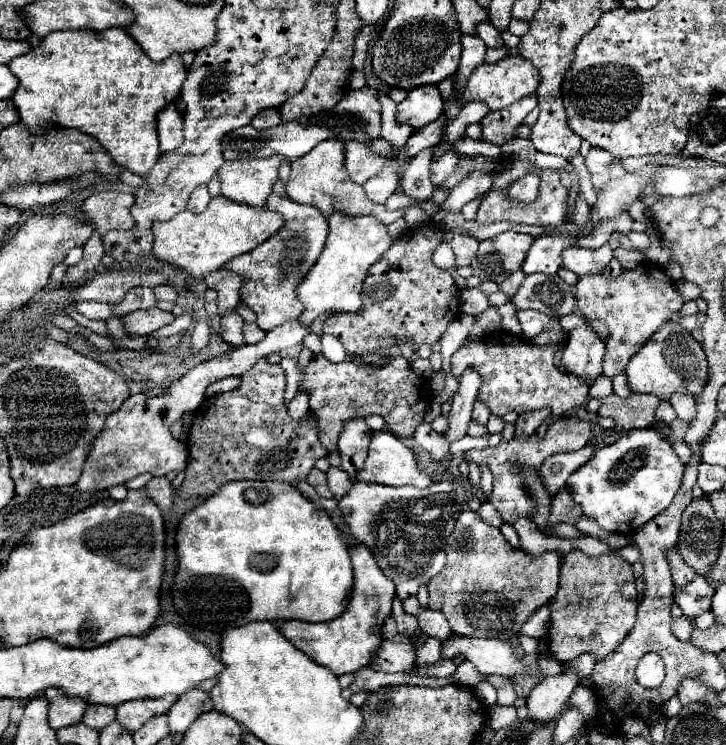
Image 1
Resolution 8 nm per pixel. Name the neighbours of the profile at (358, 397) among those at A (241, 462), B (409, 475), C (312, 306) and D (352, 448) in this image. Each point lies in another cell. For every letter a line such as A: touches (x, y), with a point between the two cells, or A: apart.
A: touches (318, 430)
B: touches (391, 431)
C: apart
D: touches (342, 428)

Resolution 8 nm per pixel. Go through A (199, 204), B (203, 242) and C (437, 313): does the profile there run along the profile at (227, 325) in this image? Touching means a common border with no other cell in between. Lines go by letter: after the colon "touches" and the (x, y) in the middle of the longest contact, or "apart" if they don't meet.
A: apart
B: apart
C: apart

